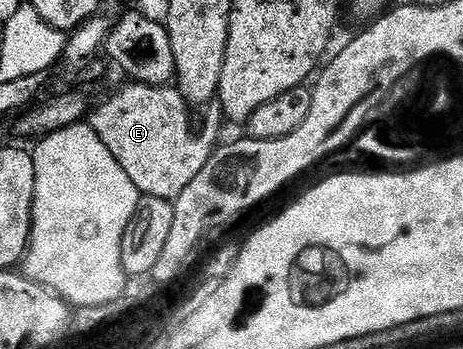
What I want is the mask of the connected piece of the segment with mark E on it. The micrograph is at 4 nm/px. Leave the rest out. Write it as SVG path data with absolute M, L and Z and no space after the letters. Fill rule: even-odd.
M130 82L127 85L91 111L89 125L141 195L175 201L216 150L221 113L209 111L201 132L194 136L190 124L192 110L180 90L170 84L150 86Z

